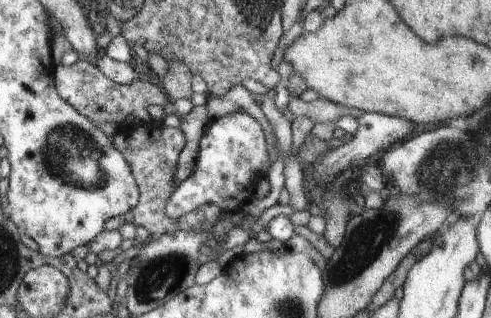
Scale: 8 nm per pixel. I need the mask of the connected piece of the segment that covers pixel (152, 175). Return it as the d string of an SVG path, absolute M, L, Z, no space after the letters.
M164 125L154 126L132 132L131 136L124 131L119 131L112 135L113 143L116 149L123 153L130 163L132 173L135 174L135 180L142 191L142 199L139 204L130 212L122 216L116 216L106 222L106 230L118 230L126 223L145 227L154 237L161 236L165 233L172 233L180 230L209 230L219 217L222 210L209 208L200 211L200 217L196 219L169 218L166 214L167 201L170 199L172 192L178 187L175 182L177 165L183 149L187 145L186 134L180 128L171 128Z

